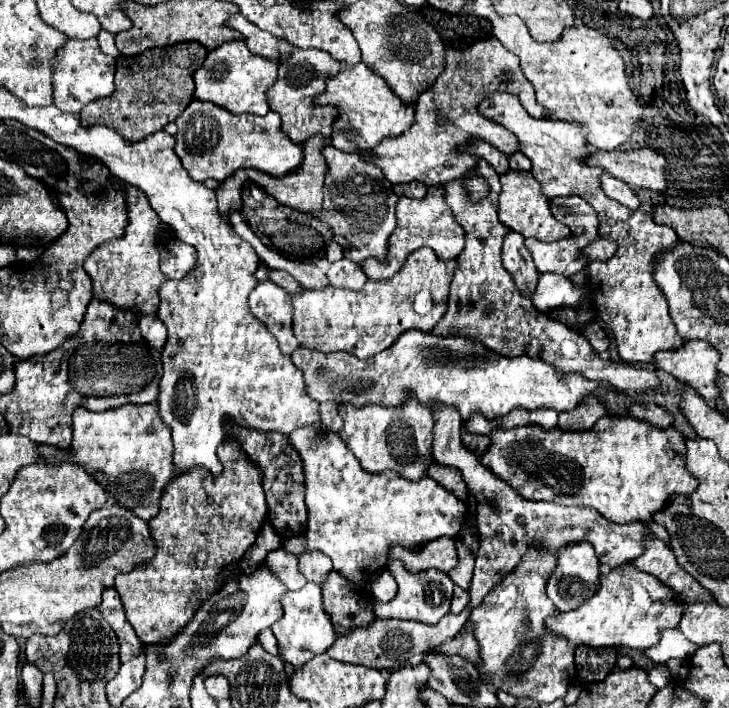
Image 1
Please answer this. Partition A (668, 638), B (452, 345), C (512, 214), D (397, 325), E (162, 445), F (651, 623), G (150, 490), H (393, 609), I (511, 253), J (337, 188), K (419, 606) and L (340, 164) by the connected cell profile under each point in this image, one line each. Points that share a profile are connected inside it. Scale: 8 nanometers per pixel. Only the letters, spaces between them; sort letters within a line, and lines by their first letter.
A
B
C
D
E G
F
H K
I
J L

